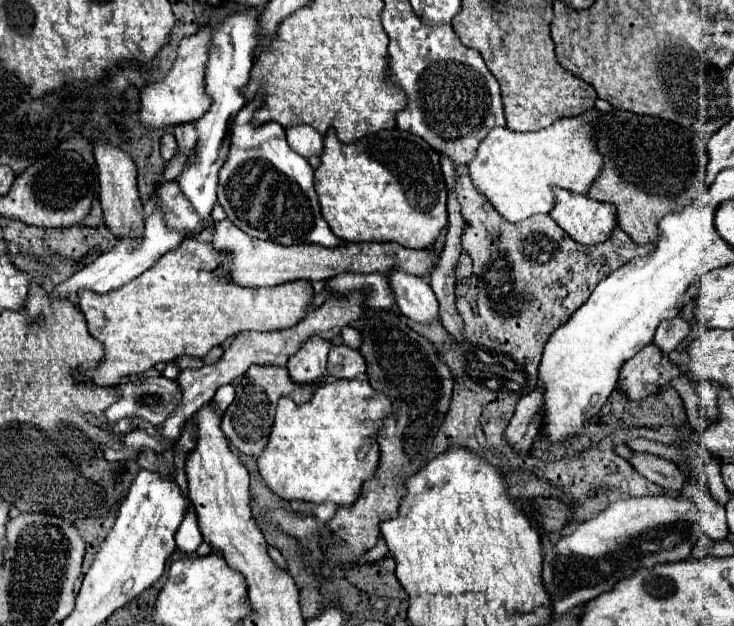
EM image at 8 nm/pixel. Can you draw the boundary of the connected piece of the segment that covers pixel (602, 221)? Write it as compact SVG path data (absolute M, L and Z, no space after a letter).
M555 187L553 193L555 205L549 215L577 243L601 243L617 225L613 205L589 199L587 195L565 191L561 187Z

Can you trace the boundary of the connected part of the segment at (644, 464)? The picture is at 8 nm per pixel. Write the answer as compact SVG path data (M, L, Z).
M631 453L631 457L627 461L643 477L647 477L649 481L661 485L663 489L667 489L667 491L681 491L685 477L675 467L673 461L667 461L663 457L651 455L651 453Z

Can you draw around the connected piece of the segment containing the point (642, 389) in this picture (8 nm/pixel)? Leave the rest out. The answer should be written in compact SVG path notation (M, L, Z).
M649 343L623 365L617 385L627 393L627 397L639 399L669 383L675 373L679 373L677 363L673 363L669 355L665 355L659 347Z

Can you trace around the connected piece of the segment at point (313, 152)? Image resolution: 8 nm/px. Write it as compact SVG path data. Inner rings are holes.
M295 125L287 129L287 141L295 153L301 157L321 157L323 137L311 125Z

